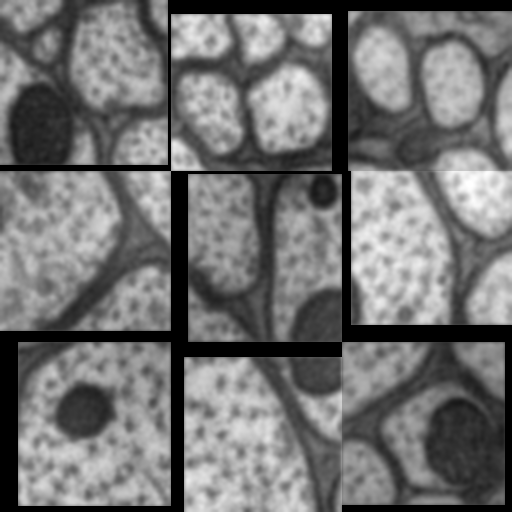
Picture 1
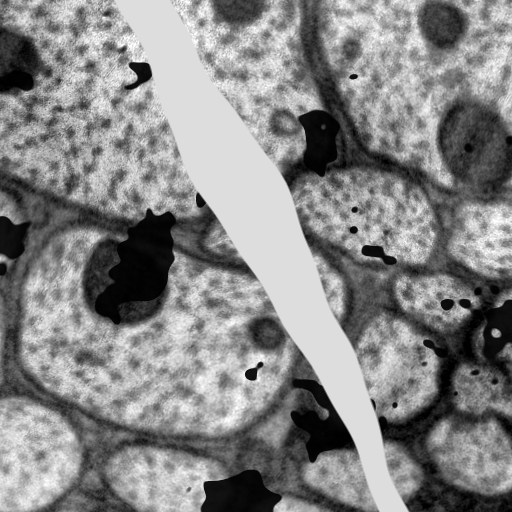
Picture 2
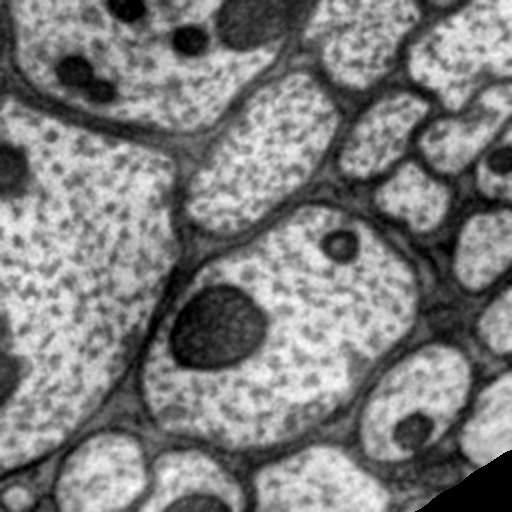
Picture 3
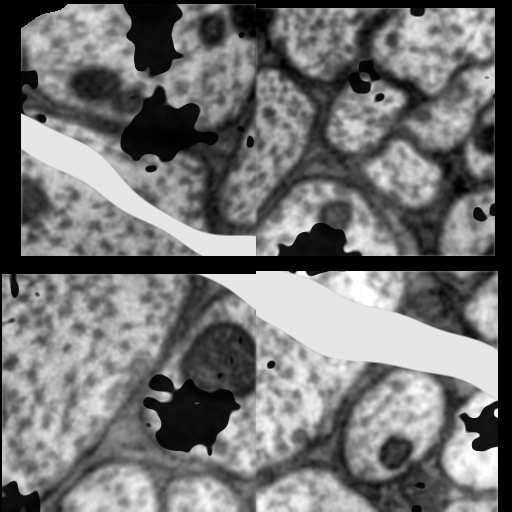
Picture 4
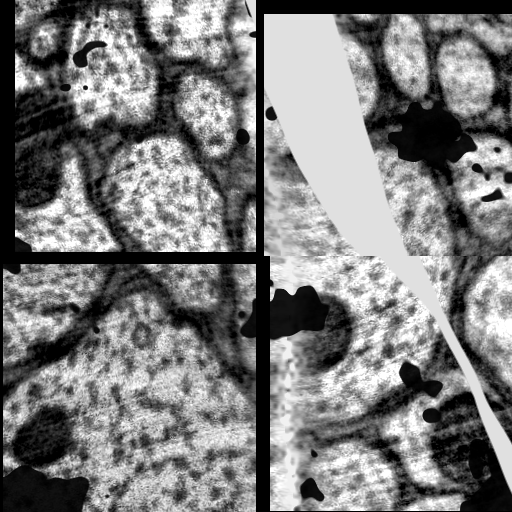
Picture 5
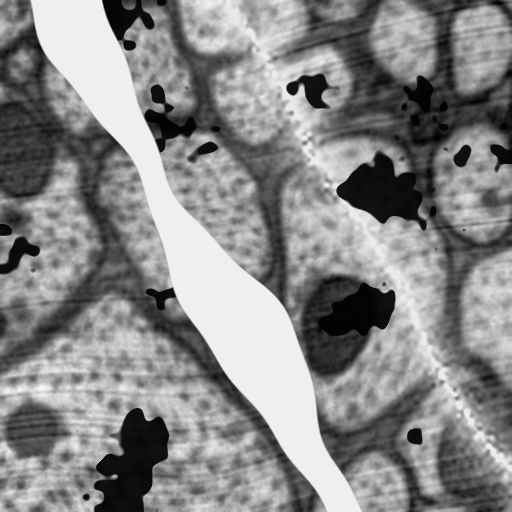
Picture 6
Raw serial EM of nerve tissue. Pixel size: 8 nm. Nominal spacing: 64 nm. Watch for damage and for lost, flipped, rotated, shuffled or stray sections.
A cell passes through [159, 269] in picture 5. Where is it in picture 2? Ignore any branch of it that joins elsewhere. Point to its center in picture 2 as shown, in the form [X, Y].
[372, 217]

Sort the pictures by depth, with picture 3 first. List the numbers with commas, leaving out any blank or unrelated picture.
3, 4, 6, 1, 5, 2

